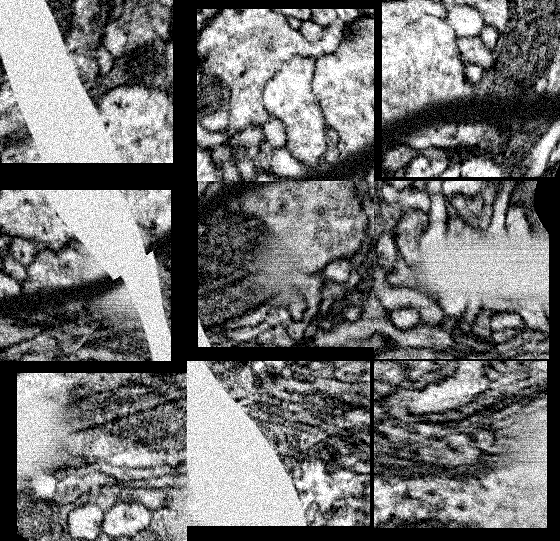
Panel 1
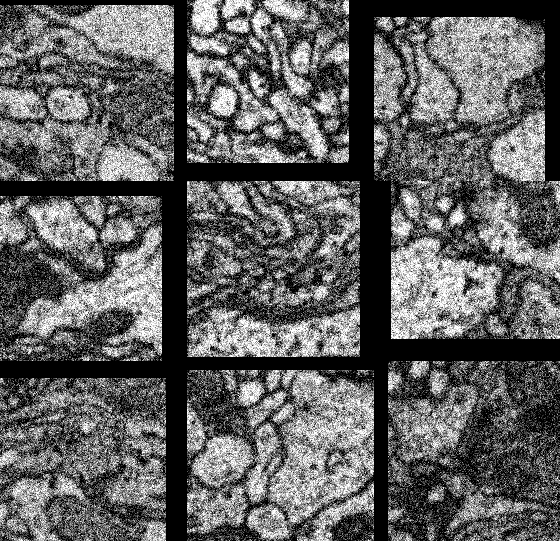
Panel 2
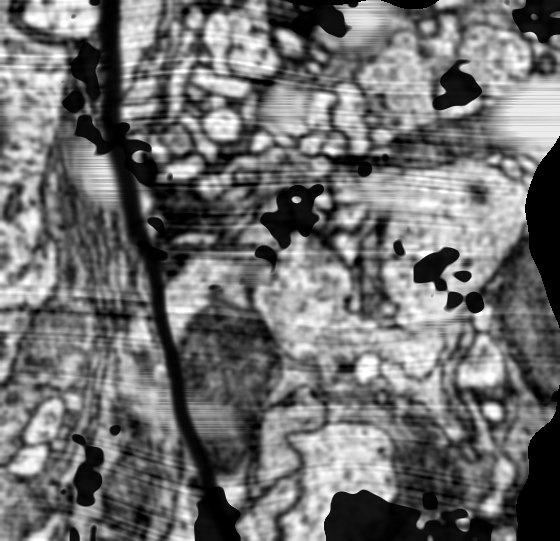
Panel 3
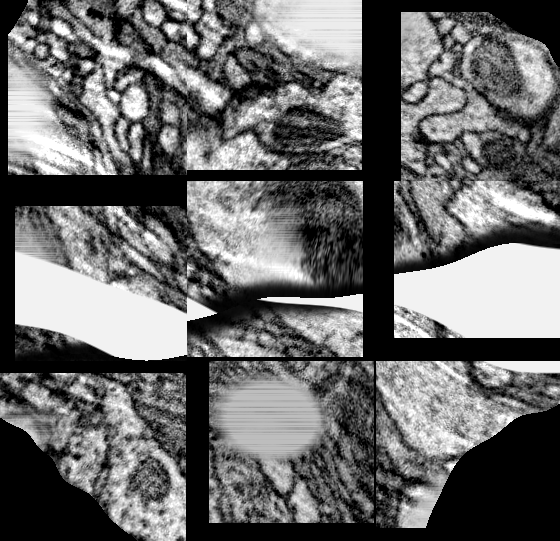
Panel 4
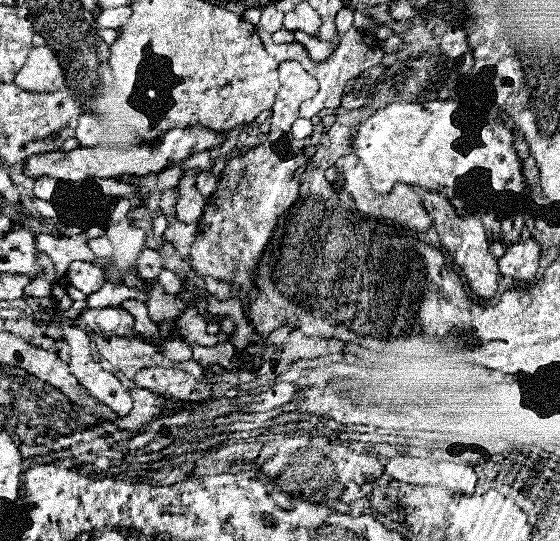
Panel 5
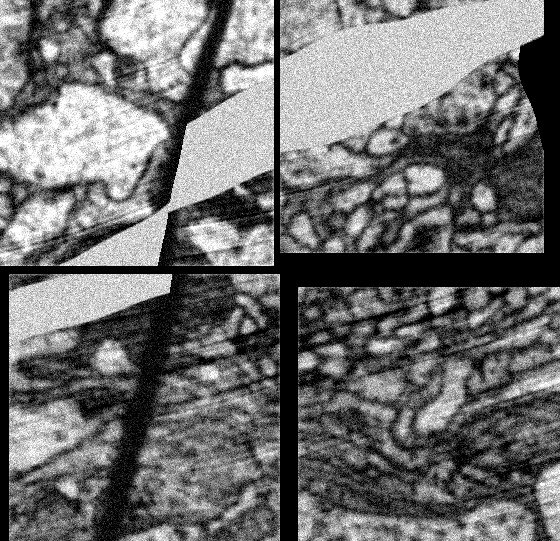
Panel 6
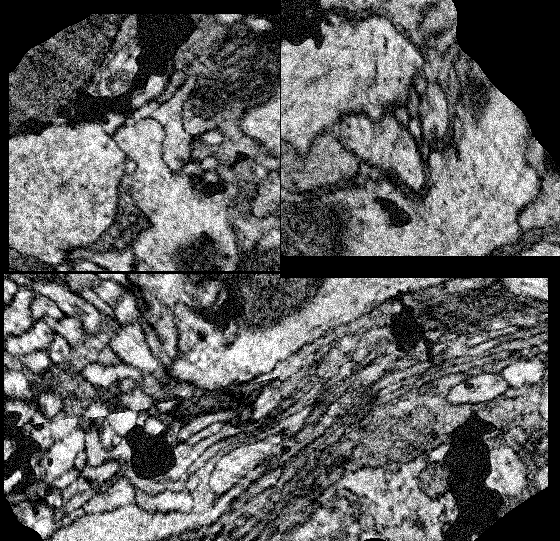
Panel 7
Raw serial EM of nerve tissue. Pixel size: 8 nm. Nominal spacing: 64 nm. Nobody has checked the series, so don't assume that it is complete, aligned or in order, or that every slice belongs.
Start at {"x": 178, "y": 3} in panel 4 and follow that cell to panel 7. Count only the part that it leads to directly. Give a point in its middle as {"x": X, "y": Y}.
{"x": 39, "y": 336}

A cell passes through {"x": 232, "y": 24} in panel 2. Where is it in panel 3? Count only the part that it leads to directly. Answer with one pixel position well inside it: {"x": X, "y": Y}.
{"x": 262, "y": 139}

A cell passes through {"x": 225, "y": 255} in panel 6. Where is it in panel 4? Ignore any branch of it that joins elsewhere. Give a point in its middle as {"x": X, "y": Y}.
{"x": 316, "y": 124}

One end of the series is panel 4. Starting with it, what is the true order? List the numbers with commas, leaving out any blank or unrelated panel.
4, 7, 3, 5, 1, 6, 2

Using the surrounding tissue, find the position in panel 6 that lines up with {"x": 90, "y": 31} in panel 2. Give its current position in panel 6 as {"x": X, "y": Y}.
{"x": 87, "y": 438}

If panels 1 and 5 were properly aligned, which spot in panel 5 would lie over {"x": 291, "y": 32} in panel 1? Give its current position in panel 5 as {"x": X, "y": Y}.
{"x": 296, "y": 39}

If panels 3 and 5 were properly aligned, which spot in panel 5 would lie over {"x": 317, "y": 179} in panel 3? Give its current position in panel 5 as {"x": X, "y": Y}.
{"x": 148, "y": 201}

